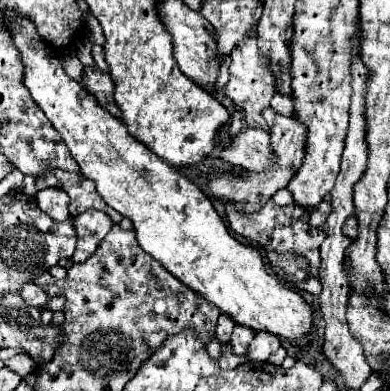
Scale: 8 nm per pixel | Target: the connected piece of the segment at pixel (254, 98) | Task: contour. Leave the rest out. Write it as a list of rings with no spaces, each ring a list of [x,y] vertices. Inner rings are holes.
[[[250,30],[250,34],[234,46],[230,58],[232,58],[232,62],[228,66],[230,82],[222,90],[224,98],[232,100],[244,112],[244,118],[248,126],[266,128],[266,120],[262,118],[262,111],[269,106],[276,90],[274,90],[274,74],[268,70],[268,58],[266,58],[266,54],[260,52],[258,36],[256,36],[254,30]]]

